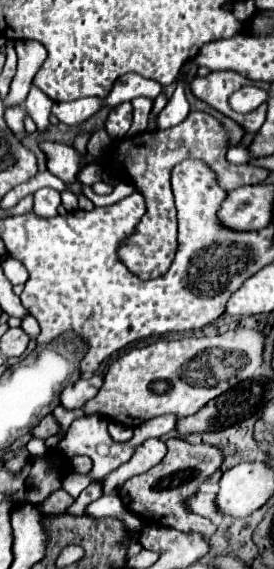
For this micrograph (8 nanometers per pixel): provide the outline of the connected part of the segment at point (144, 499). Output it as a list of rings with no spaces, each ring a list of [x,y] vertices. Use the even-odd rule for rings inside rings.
[[[178,438],[166,440],[166,446],[168,446],[168,452],[160,464],[156,464],[154,468],[150,468],[148,472],[144,472],[140,476],[132,476],[130,480],[126,480],[120,486],[122,504],[137,515],[154,519],[159,515],[158,524],[162,524],[162,526],[170,526],[170,528],[182,530],[186,534],[202,534],[202,538],[210,540],[216,532],[216,526],[210,524],[208,518],[186,512],[182,508],[182,500],[192,496],[196,492],[196,486],[200,482],[204,482],[222,464],[222,454],[220,454],[220,450],[214,450],[214,446],[188,444]],[[156,506],[160,506],[164,510],[156,512]]]

